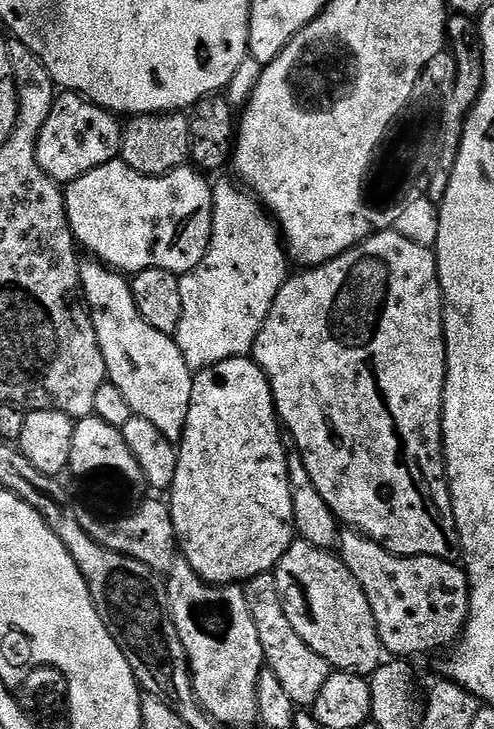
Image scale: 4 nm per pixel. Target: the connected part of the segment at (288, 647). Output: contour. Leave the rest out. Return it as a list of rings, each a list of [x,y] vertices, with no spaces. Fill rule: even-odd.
[[[263,572],[243,585],[244,594],[248,598],[250,614],[254,614],[254,626],[258,626],[258,638],[262,642],[264,663],[282,682],[289,698],[294,698],[297,709],[311,709],[312,704],[322,694],[322,686],[326,686],[326,678],[334,670],[332,665],[322,658],[322,654],[314,654],[302,638],[298,638],[298,630],[290,626],[290,618],[286,618],[284,603],[276,589],[276,578],[272,572]]]

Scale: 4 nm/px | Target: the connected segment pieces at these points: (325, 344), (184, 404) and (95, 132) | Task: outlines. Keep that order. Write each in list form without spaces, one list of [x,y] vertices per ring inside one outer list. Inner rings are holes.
[[[388,230],[388,232],[378,233],[377,236],[376,233],[369,235],[368,239],[360,244],[355,244],[350,250],[338,254],[338,258],[334,258],[330,262],[305,267],[300,270],[297,276],[296,273],[289,275],[288,280],[282,286],[282,290],[278,290],[278,298],[274,298],[274,306],[270,306],[270,314],[254,342],[250,355],[270,382],[276,402],[276,414],[280,417],[291,443],[302,454],[302,458],[306,462],[306,470],[310,470],[310,478],[314,478],[314,486],[318,486],[318,494],[322,494],[322,498],[326,498],[326,506],[330,506],[330,510],[334,510],[334,514],[341,525],[370,537],[374,542],[381,544],[386,551],[393,552],[395,556],[433,556],[439,560],[453,562],[461,559],[460,535],[452,509],[452,492],[448,489],[448,477],[444,471],[444,387],[448,373],[448,359],[446,358],[446,342],[444,341],[444,295],[438,278],[436,253],[432,248],[418,246],[418,242],[410,242],[410,238],[402,238],[395,230]]]
[[[95,258],[89,261],[89,264],[87,261],[80,266],[80,291],[92,317],[98,346],[106,362],[108,380],[122,390],[126,402],[130,402],[133,416],[154,422],[154,426],[158,426],[168,440],[179,441],[190,410],[193,369],[186,366],[186,358],[182,358],[182,350],[175,339],[154,330],[154,326],[142,318],[134,302],[129,277]]]
[[[65,91],[57,95],[50,118],[46,118],[42,134],[38,134],[36,157],[51,180],[67,186],[82,178],[82,174],[90,174],[90,170],[117,159],[121,142],[122,124],[115,112],[107,112],[86,96]]]

